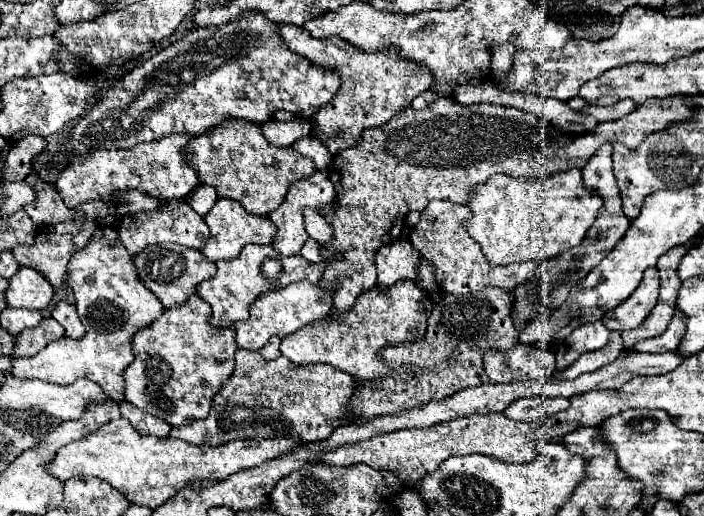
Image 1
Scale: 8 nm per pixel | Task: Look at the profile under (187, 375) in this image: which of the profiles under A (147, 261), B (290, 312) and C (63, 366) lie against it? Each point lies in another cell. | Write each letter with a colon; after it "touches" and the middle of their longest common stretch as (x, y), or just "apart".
A: touches (182, 304)
B: touches (235, 337)
C: touches (134, 352)

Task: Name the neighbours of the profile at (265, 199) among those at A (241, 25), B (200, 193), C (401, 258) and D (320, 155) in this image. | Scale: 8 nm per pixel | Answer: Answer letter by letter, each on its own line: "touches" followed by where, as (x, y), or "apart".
A: touches (224, 120)
B: touches (212, 187)
C: apart
D: touches (305, 156)

